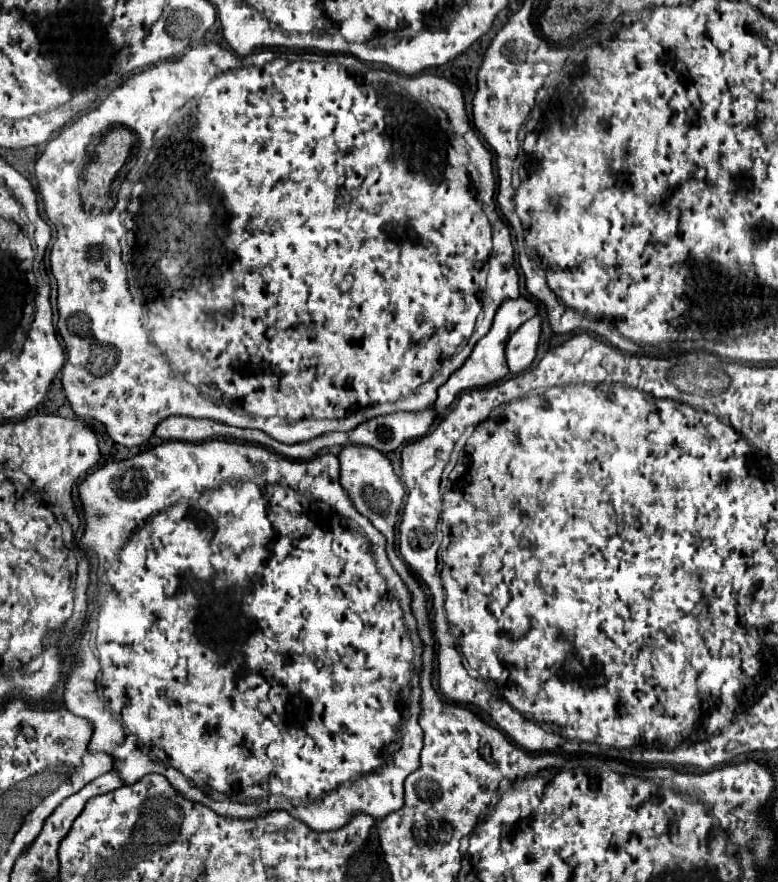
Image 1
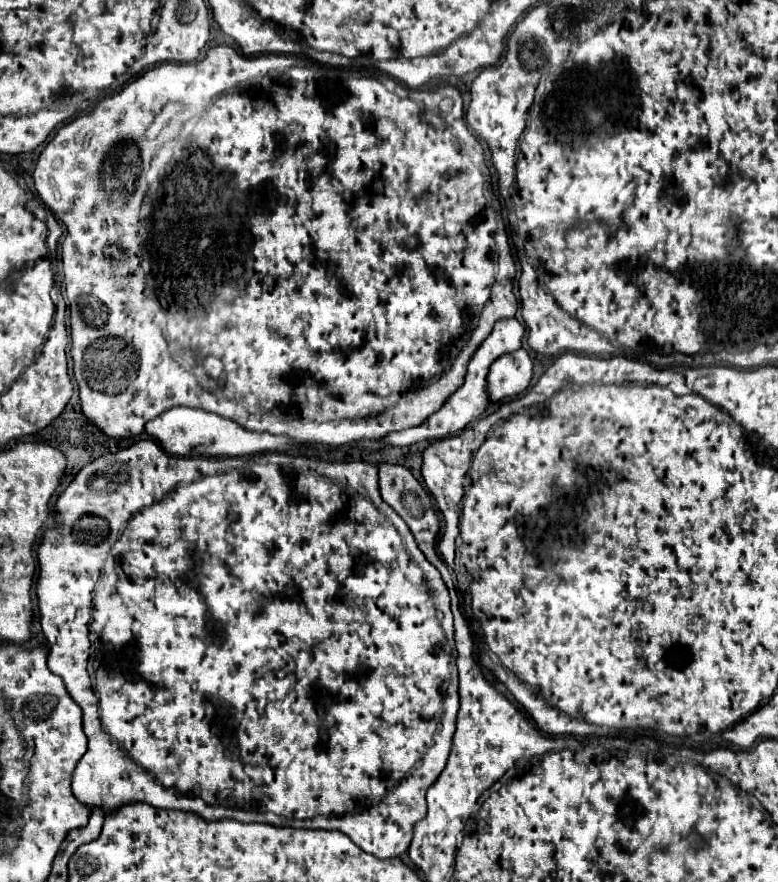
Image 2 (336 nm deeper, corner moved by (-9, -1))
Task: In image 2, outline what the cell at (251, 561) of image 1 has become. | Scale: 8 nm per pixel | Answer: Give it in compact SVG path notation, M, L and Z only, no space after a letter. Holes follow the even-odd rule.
M140 440L128 449L122 449L114 455L102 455L96 461L88 463L56 501L58 525L44 531L44 539L38 547L40 579L36 593L40 601L40 625L50 643L48 667L64 679L70 697L82 707L84 713L82 721L84 733L88 737L88 751L74 769L72 791L78 801L90 807L100 805L106 813L118 809L120 805L142 801L164 809L194 811L208 821L232 817L238 821L262 821L282 827L338 829L370 855L376 855L380 859L400 857L412 841L414 823L426 817L426 789L444 771L452 747L452 733L456 730L459 679L456 665L452 665L454 627L448 589L440 573L428 561L418 561L426 557L420 553L414 537L410 535L410 529L382 501L377 466L362 461L332 461L327 470L312 467L312 471L308 471L296 469L292 465L278 467L272 463L256 463L244 469L214 475L218 471L218 461L220 459L170 455L162 451L154 441ZM90 631L98 637L98 643L102 647L102 655L98 655L102 657L102 663L98 663L98 669L94 671L94 681L90 679L90 673L86 669L91 646L88 639ZM116 739L126 747L128 755L138 761L138 765L130 757L126 757L122 749L118 749ZM240 809L270 811L276 815L246 813Z

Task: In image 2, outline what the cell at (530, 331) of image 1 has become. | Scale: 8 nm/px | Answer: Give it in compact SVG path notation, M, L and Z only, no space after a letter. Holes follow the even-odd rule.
M526 349L502 355L494 361L488 375L488 391L492 401L502 401L524 393L532 379L532 361Z

